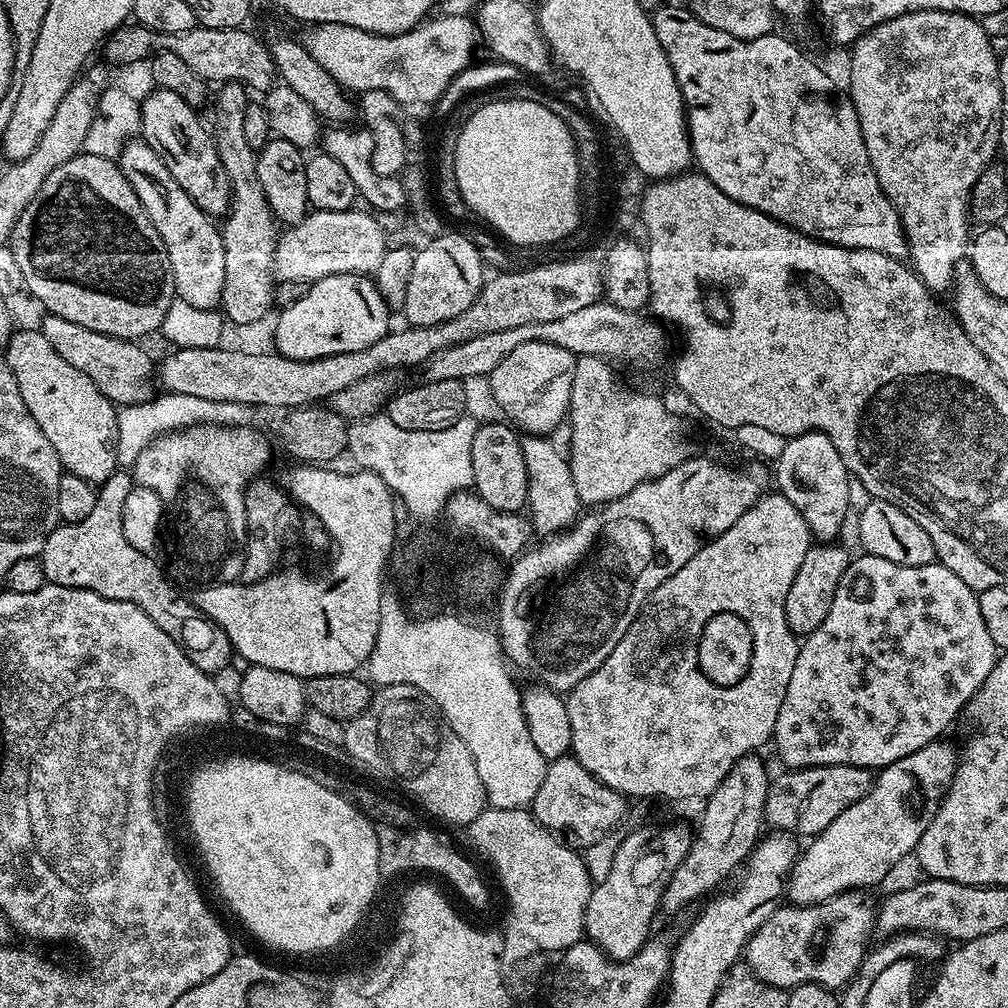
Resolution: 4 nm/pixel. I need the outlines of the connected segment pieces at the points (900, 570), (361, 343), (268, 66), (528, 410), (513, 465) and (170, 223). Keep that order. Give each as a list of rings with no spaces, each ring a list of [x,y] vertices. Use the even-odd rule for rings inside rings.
[[[867,554],[853,559],[848,565],[846,574],[842,574],[842,582],[838,582],[838,591],[834,593],[834,602],[830,605],[830,614],[822,621],[822,626],[810,635],[803,637],[800,653],[794,662],[794,674],[790,674],[790,686],[786,686],[786,698],[782,698],[782,710],[778,710],[778,722],[772,731],[772,740],[776,744],[776,752],[784,763],[785,769],[809,768],[810,766],[858,766],[869,770],[879,770],[898,762],[898,758],[906,758],[906,754],[914,754],[914,750],[922,750],[930,742],[941,739],[944,731],[956,720],[956,715],[967,709],[968,702],[980,689],[982,682],[994,670],[998,659],[998,649],[994,638],[990,638],[990,630],[986,630],[986,622],[982,622],[980,597],[973,592],[954,570],[945,564],[933,562],[926,566],[898,566],[898,562],[886,562],[886,558],[878,558]]]
[[[358,272],[334,274],[309,283],[303,296],[296,299],[293,304],[283,305],[279,311],[274,348],[279,355],[291,360],[317,360],[334,354],[366,350],[366,346],[374,346],[378,338],[382,338],[390,331],[390,324],[388,324],[390,309],[382,294],[378,294],[375,279]]]
[[[132,22],[111,33],[106,49],[108,48],[109,58],[116,64],[136,64],[144,59],[147,61],[153,55],[155,48],[167,50],[170,54],[178,54],[178,58],[182,58],[182,62],[186,62],[186,66],[190,66],[190,70],[194,70],[194,74],[198,74],[198,78],[202,78],[205,82],[216,80],[215,82],[242,84],[253,93],[260,91],[263,93],[275,83],[276,63],[273,62],[267,43],[246,29],[244,26],[238,28],[197,26],[190,30],[182,30],[182,34],[166,36],[157,35],[148,28],[142,28]]]
[[[526,342],[518,346],[518,350],[510,350],[510,354],[506,354],[506,358],[502,358],[498,366],[494,366],[491,376],[487,379],[493,388],[495,401],[502,406],[507,419],[517,429],[525,428],[525,433],[534,436],[548,436],[560,423],[565,423],[575,365],[576,357],[570,350],[562,350],[562,346],[554,346],[550,342]]]
[[[481,423],[471,443],[473,482],[477,496],[496,512],[519,513],[528,502],[528,475],[526,458],[522,458],[521,437],[511,423]]]
[[[136,138],[125,144],[120,151],[118,163],[126,182],[134,186],[134,194],[138,194],[138,202],[142,202],[150,222],[154,222],[154,230],[158,230],[162,238],[162,246],[166,246],[177,297],[190,302],[190,306],[215,309],[222,298],[222,282],[226,282],[226,250],[224,237],[217,221],[209,218],[190,198],[190,194],[186,194],[186,190],[182,190],[178,182],[174,182],[174,174],[166,170],[166,162],[162,162],[162,158],[158,158],[158,154],[154,154],[152,147],[145,144],[143,139]]]

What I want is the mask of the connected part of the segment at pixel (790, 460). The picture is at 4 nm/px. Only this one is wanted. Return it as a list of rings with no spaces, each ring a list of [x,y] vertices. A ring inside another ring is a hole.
[[[807,432],[806,434],[789,437],[779,458],[774,462],[774,484],[777,484],[779,495],[786,497],[794,503],[794,508],[806,518],[808,529],[811,530],[813,539],[821,543],[835,541],[836,537],[850,512],[849,482],[851,477],[841,460],[841,455],[835,449],[833,442],[826,434],[821,432]]]

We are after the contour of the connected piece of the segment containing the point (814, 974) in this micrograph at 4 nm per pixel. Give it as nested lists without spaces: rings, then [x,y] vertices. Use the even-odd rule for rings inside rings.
[[[853,890],[838,894],[826,902],[777,908],[770,918],[766,918],[766,922],[762,922],[760,929],[748,939],[744,947],[743,959],[748,969],[759,980],[775,988],[791,990],[800,984],[820,984],[833,990],[843,989],[860,969],[864,954],[870,947],[868,935],[871,937],[874,932],[874,908],[868,896],[871,895],[867,891]]]

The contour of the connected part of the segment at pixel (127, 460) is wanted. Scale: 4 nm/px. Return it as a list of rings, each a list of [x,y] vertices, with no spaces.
[[[160,394],[148,400],[145,404],[129,404],[121,407],[116,414],[118,422],[118,446],[116,447],[116,462],[120,466],[131,466],[137,454],[144,449],[156,436],[162,432],[175,432],[181,425],[190,424],[243,424],[254,415],[253,409],[246,404],[231,404],[230,402],[210,402],[206,398]]]

